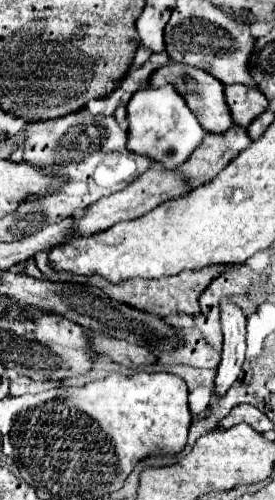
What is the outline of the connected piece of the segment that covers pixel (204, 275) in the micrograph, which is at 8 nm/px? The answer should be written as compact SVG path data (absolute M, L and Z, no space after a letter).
M35 254L35 264L41 270L41 274L47 280L53 282L79 282L79 284L91 284L101 288L109 298L121 302L121 304L129 304L137 310L145 310L157 316L171 316L171 314L197 314L199 310L199 296L201 292L211 284L213 278L217 278L219 274L223 274L229 266L205 266L205 270L183 270L181 274L169 276L169 278L161 278L161 280L141 280L141 278L133 278L133 280L125 280L121 284L111 284L105 282L105 278L97 278L97 274L93 274L91 278L77 278L75 274L57 274L57 270L49 270L49 260L47 254Z

